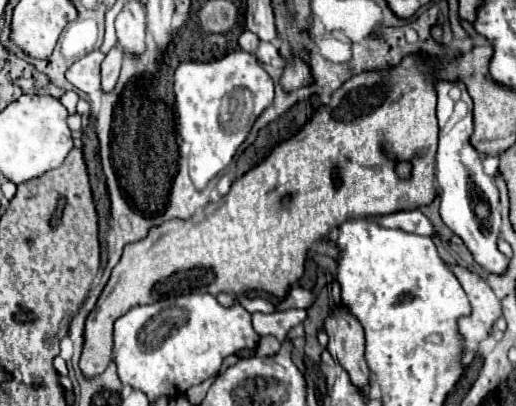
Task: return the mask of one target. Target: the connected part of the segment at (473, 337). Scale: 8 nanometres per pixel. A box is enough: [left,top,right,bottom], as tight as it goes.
[452,265,500,363]

